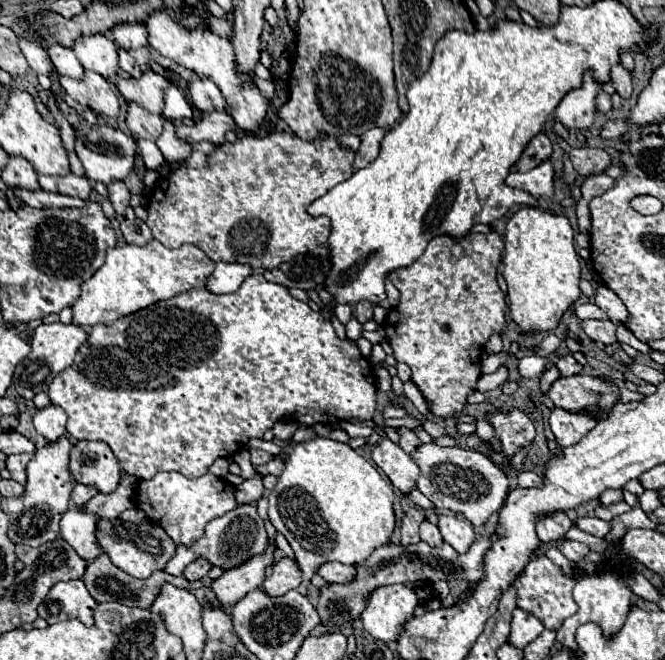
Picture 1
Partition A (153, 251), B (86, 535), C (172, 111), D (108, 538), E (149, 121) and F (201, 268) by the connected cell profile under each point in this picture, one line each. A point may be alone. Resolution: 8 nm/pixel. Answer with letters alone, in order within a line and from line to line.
A F
B
C
D
E

